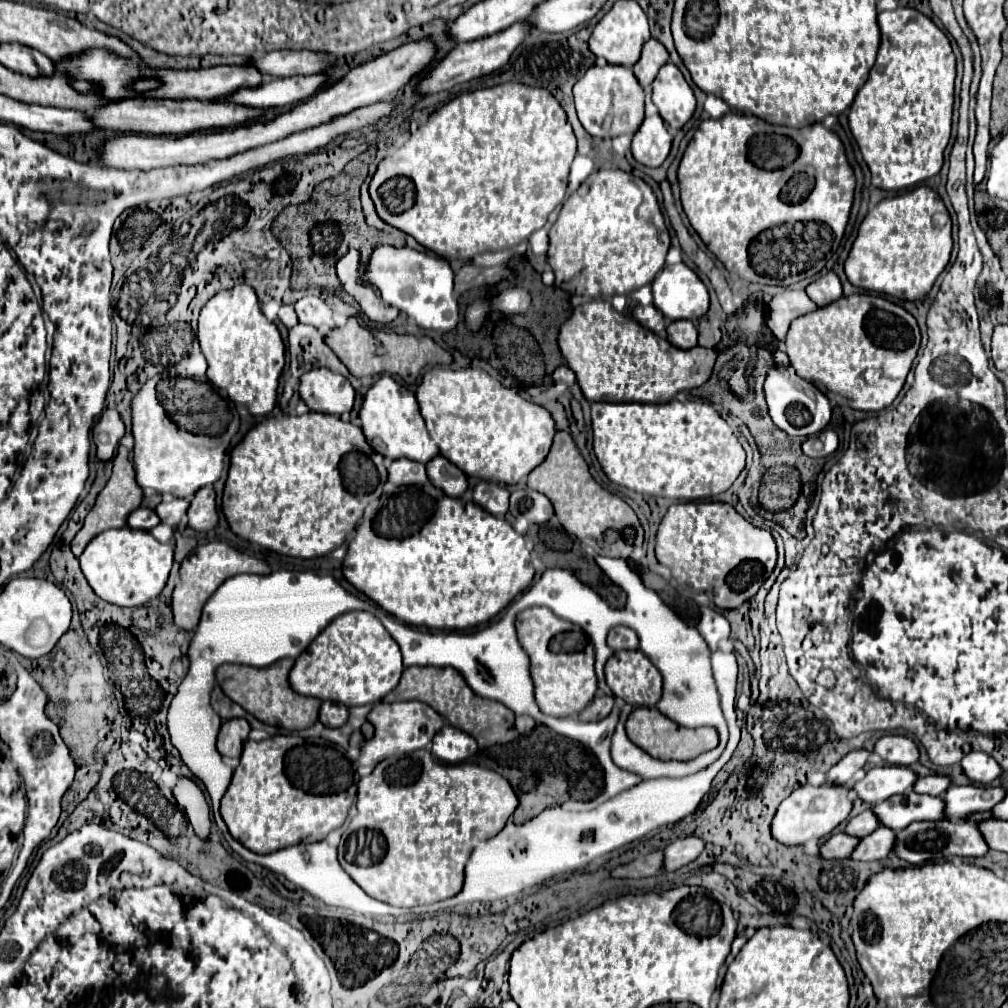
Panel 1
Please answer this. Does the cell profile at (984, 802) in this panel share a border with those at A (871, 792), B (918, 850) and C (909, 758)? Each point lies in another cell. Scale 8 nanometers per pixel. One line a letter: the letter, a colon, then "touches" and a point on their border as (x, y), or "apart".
A: apart
B: touches (955, 820)
C: apart

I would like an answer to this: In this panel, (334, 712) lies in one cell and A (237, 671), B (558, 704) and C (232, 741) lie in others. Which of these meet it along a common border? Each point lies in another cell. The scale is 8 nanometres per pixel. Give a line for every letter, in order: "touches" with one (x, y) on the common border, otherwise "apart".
A: touches (318, 711)
B: apart
C: apart

